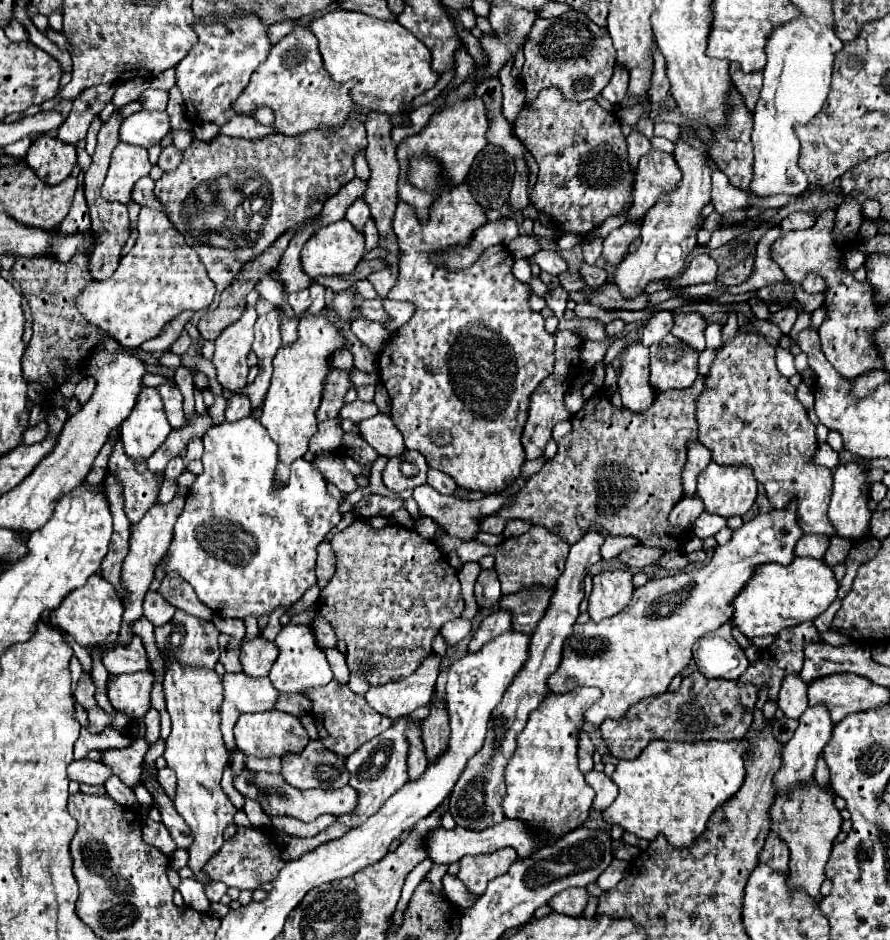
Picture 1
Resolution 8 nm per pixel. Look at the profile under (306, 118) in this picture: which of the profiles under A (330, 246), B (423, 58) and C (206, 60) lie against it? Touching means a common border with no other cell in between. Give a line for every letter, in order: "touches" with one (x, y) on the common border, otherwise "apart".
A: apart
B: touches (327, 70)
C: touches (249, 81)

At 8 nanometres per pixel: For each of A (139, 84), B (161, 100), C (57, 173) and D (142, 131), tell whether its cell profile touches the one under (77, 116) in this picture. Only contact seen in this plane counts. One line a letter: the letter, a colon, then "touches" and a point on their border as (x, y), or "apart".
A: touches (114, 93)
B: apart
C: touches (63, 141)
D: apart

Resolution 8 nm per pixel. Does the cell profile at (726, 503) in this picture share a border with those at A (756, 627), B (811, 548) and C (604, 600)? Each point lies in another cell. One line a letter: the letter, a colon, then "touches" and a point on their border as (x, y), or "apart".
A: apart
B: apart
C: apart

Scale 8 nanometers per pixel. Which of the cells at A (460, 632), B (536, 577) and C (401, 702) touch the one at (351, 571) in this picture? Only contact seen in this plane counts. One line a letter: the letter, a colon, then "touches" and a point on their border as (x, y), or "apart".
A: touches (448, 621)
B: touches (439, 548)
C: touches (404, 677)

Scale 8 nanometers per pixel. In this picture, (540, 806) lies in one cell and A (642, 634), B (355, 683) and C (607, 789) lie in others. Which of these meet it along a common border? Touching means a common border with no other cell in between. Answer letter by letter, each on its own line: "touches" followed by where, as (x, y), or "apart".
A: touches (595, 702)
B: apart
C: touches (593, 791)

